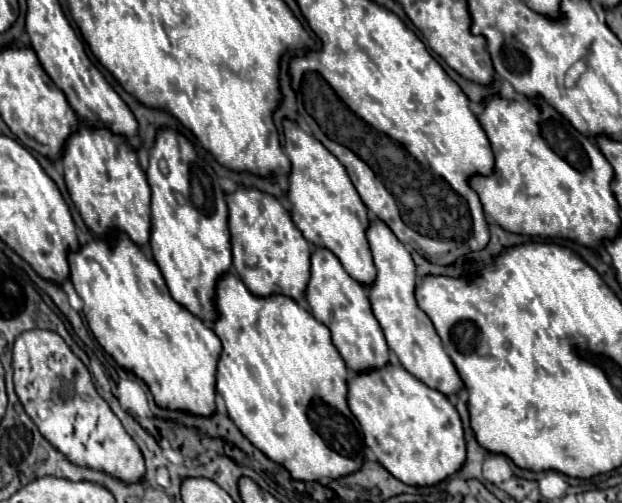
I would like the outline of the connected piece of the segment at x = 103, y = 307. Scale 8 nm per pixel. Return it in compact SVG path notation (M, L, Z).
M124 233L112 235L110 239L94 237L90 243L82 245L78 253L70 253L70 281L84 301L84 317L102 349L112 355L124 371L134 373L148 385L158 407L200 417L212 417L216 413L216 365L222 353L220 339L204 321L170 297L158 265L148 261L138 245Z

